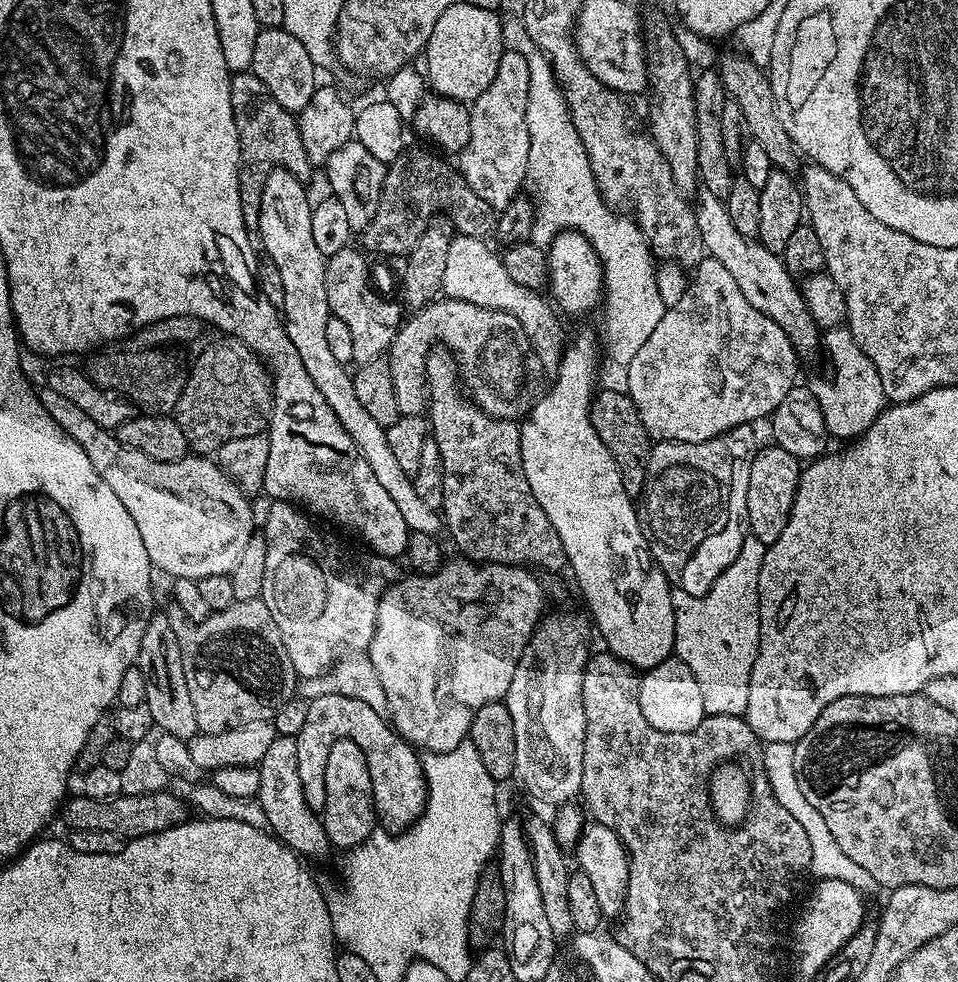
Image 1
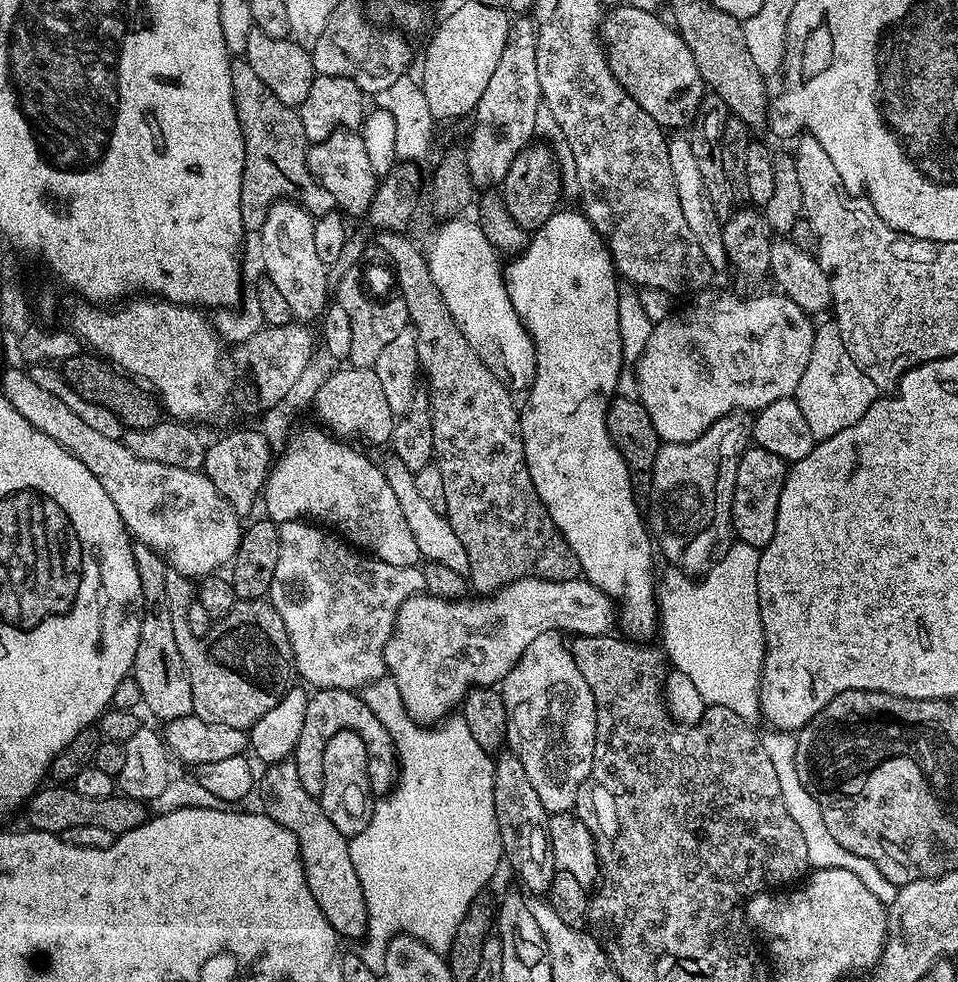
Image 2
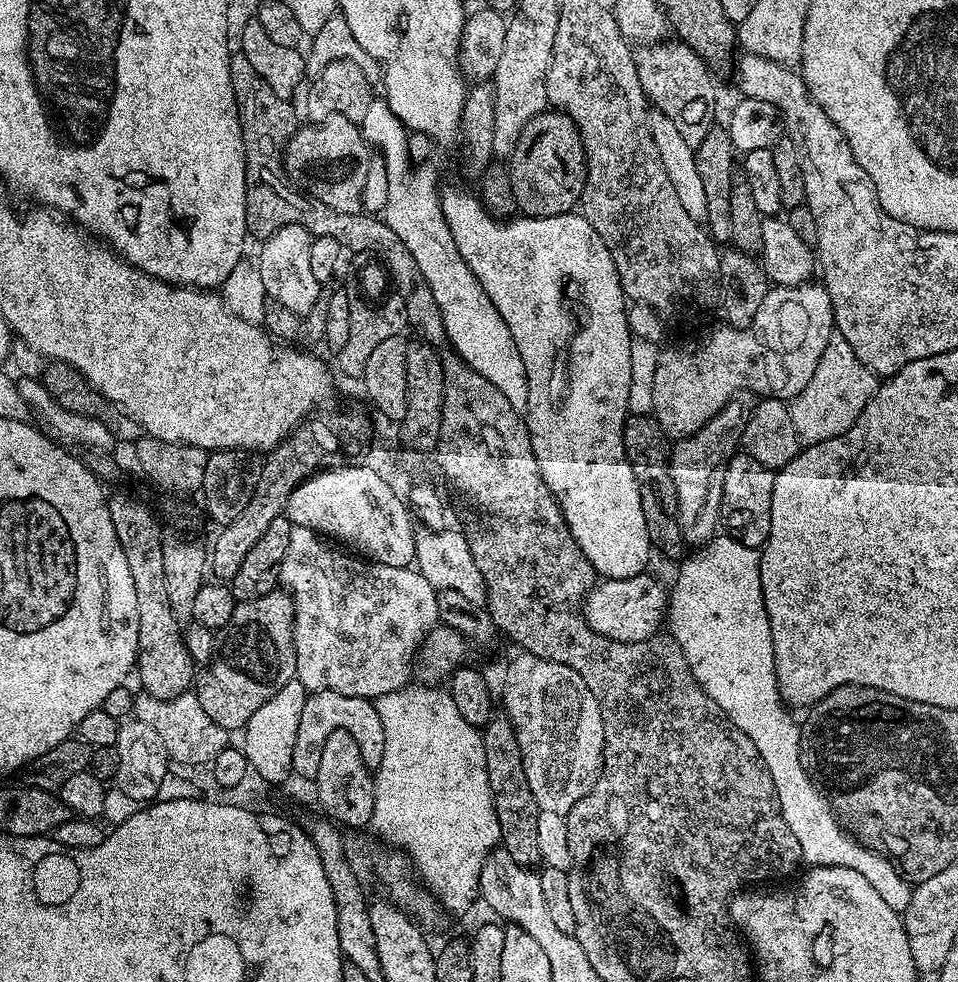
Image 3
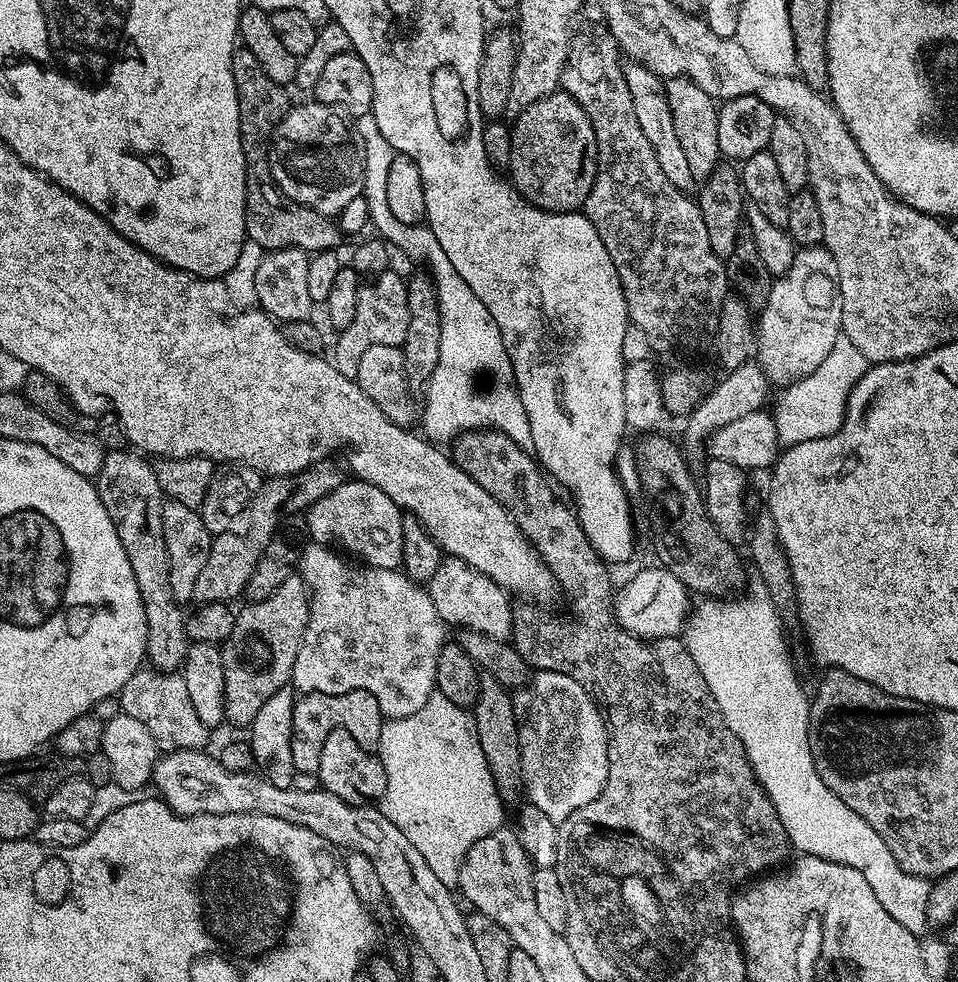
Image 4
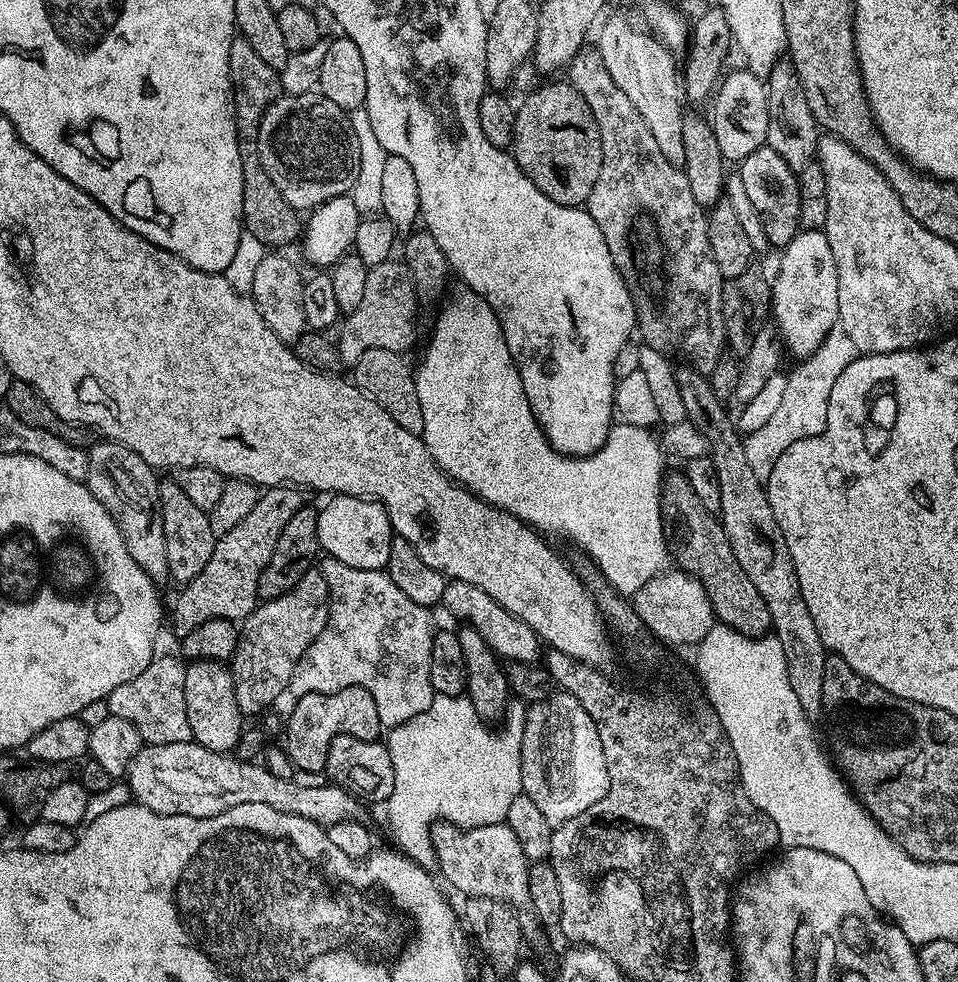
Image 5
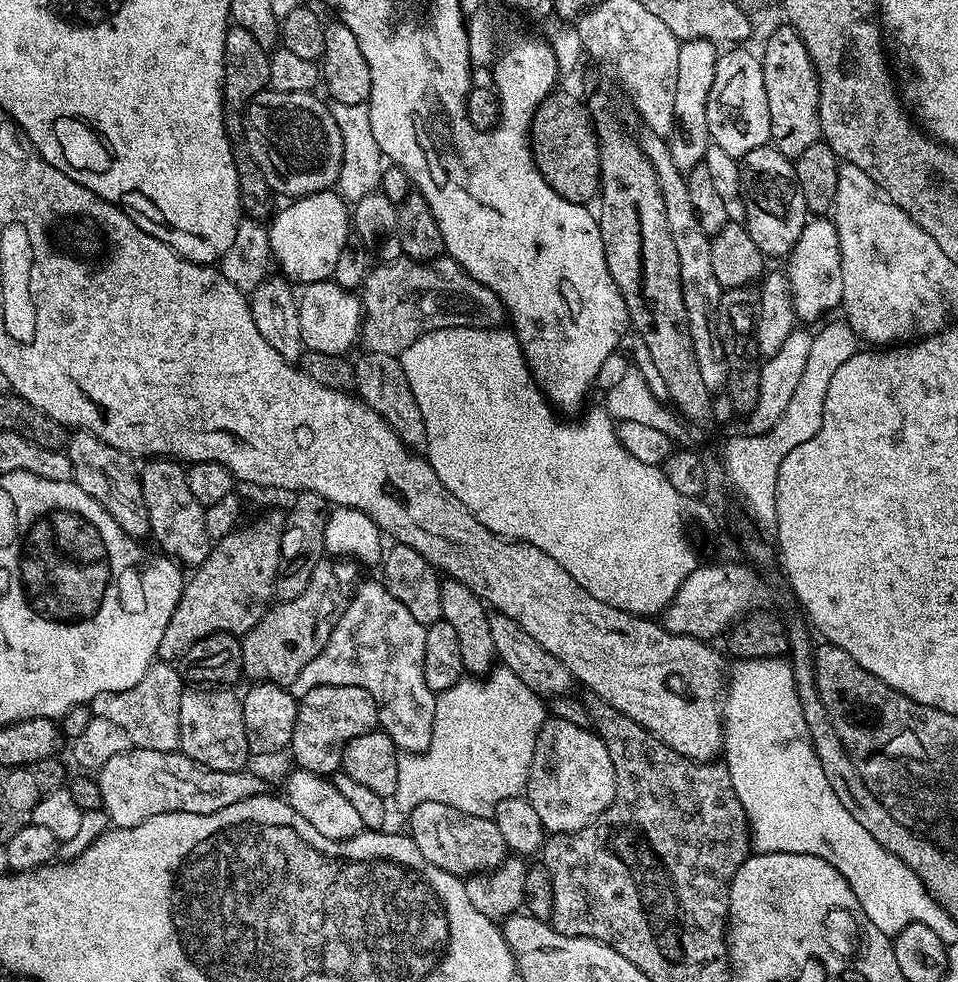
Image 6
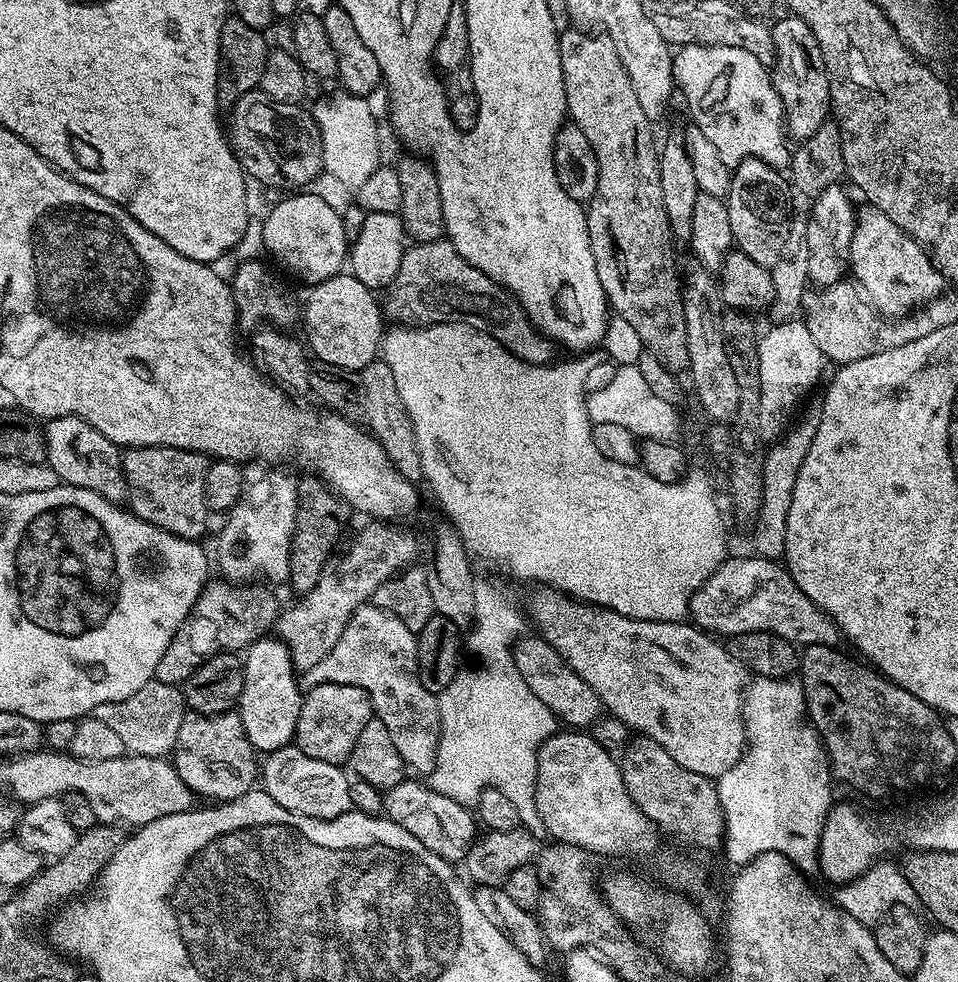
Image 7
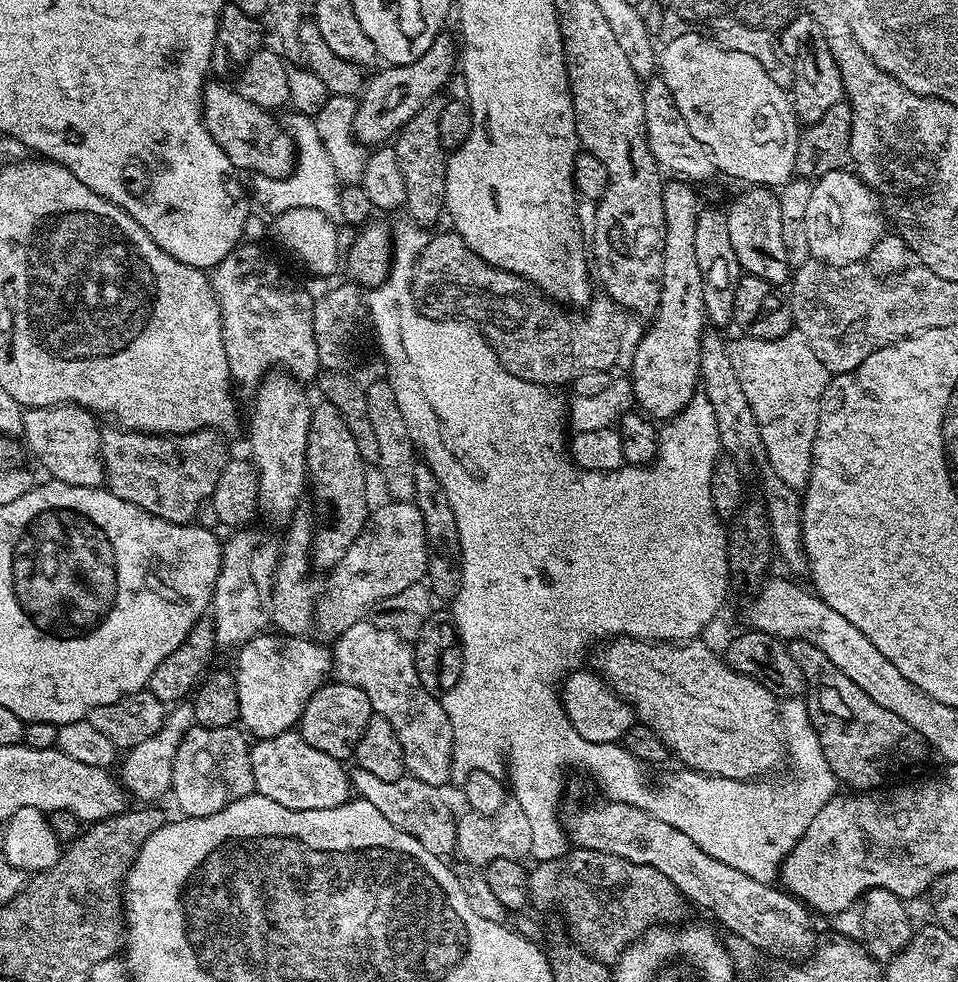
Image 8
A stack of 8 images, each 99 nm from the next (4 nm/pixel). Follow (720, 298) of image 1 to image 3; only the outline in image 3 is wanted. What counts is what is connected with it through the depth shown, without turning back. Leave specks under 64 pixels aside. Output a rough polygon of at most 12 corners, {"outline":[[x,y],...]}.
{"outline":[[820,282],[661,351],[652,415],[693,436],[741,392],[788,402],[834,335]]}

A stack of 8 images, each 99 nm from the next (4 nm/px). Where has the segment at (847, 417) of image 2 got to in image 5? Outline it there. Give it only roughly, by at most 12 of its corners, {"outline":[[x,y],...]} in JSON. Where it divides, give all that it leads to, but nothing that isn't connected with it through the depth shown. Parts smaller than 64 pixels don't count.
{"outline":[[834,327],[787,373],[774,414],[742,443],[767,481],[778,454],[822,434],[830,390],[856,360]]}

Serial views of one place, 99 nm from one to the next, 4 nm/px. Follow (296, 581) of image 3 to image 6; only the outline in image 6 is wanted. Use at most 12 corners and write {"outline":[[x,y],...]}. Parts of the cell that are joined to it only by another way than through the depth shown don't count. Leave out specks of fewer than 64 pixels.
{"outline":[[368,580],[298,674],[358,686],[401,753],[424,752],[437,693],[426,625]]}

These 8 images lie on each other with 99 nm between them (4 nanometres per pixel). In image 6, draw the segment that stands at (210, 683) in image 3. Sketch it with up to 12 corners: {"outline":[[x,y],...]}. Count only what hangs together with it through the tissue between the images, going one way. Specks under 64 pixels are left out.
{"outline":[[328,558],[244,633],[249,681],[290,686],[346,603]]}

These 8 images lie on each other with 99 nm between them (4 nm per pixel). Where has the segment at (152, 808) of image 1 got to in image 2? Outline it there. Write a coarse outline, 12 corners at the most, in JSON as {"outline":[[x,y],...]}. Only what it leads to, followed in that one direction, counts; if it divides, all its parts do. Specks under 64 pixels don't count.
{"outline":[[75,786],[41,787],[29,829],[62,834],[98,826],[119,834],[150,816],[123,794],[86,798]]}

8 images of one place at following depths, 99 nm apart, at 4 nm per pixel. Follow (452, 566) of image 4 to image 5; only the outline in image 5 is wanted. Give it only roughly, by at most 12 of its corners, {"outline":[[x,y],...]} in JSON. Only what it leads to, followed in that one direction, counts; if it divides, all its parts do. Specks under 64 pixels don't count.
{"outline":[[448,580],[442,604],[501,661],[535,665],[540,637],[486,590]]}

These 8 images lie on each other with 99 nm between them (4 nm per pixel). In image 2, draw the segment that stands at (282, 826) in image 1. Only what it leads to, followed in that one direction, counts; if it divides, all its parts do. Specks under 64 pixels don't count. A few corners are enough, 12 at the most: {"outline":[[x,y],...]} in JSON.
{"outline":[[290,758],[258,780],[263,811],[300,847],[337,937],[363,941],[366,894],[349,837],[298,782]]}

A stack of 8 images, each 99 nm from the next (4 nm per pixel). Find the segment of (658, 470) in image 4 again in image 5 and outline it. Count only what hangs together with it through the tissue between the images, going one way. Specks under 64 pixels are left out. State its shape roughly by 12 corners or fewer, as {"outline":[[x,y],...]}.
{"outline":[[683,471],[660,485],[669,557],[715,619],[769,635],[762,594]]}

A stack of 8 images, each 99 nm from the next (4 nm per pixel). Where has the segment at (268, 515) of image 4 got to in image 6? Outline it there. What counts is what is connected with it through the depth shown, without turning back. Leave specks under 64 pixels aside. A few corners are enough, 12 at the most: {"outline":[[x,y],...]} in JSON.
{"outline":[[284,516],[217,541],[156,651],[243,637],[266,615]]}

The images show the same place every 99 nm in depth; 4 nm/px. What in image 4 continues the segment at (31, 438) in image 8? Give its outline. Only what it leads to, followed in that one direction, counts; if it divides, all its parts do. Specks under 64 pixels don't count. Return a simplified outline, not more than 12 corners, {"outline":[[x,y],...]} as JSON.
{"outline":[[108,452],[94,483],[142,594],[147,663],[183,665],[155,467]]}

